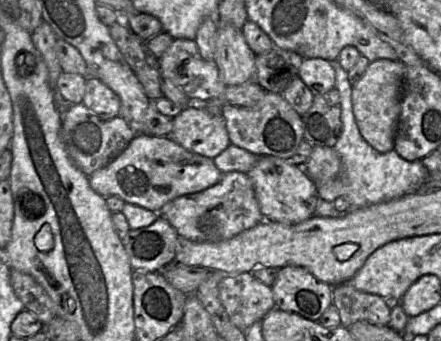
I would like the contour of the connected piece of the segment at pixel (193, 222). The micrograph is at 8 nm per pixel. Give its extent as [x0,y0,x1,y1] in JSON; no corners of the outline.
[158,171,264,242]

